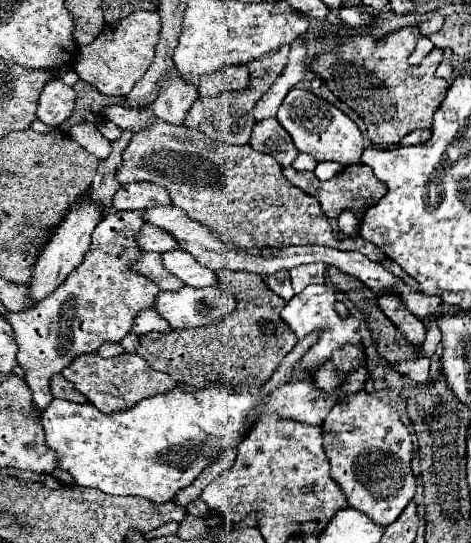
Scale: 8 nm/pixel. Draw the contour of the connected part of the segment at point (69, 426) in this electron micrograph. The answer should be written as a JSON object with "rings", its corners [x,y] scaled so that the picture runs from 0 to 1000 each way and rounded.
{"rings":[[[675,523],[645,530],[607,556],[594,582],[607,589],[624,619],[633,626],[662,611],[675,611],[679,619],[624,674],[620,696],[569,726],[561,726],[556,715],[531,711],[497,715],[442,703],[433,715],[408,715],[395,707],[369,707],[352,726],[318,729],[285,744],[285,751],[246,755],[238,762],[212,759],[195,744],[157,744],[127,733],[110,737],[89,762],[89,785],[98,821],[123,840],[123,862],[140,866],[170,895],[208,899],[229,910],[285,910],[327,924],[352,924],[365,921],[382,899],[399,895],[471,832],[514,814],[514,796],[539,755],[548,755],[548,766],[590,762],[641,781],[684,785],[701,755],[730,744],[739,729],[764,722],[790,692],[786,670],[773,667],[730,692],[713,726],[696,726],[667,707],[671,685],[692,674],[709,645],[730,641],[735,634],[769,637],[764,589],[747,578],[726,586],[709,571],[709,552],[709,530]]]}

